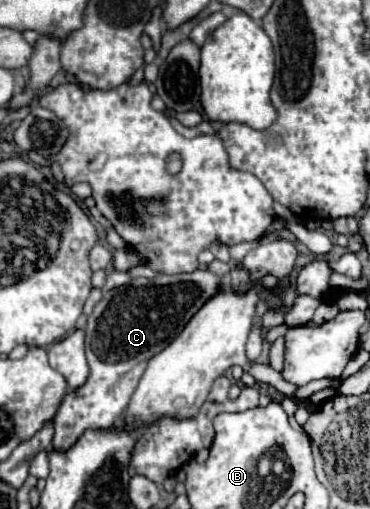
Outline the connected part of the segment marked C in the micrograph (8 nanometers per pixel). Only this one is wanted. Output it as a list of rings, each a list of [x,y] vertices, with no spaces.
[[[192,271],[192,273],[180,273],[180,275],[156,275],[154,279],[136,277],[128,285],[122,285],[114,291],[106,291],[102,301],[96,303],[92,315],[88,317],[86,325],[86,359],[90,365],[90,375],[86,383],[74,391],[70,391],[62,405],[58,407],[58,413],[54,417],[54,441],[52,447],[58,451],[68,449],[86,429],[108,429],[112,427],[128,407],[132,393],[136,391],[136,385],[146,369],[146,363],[160,353],[166,345],[174,341],[174,337],[184,329],[184,325],[192,319],[192,315],[220,289],[222,279],[210,271]]]

